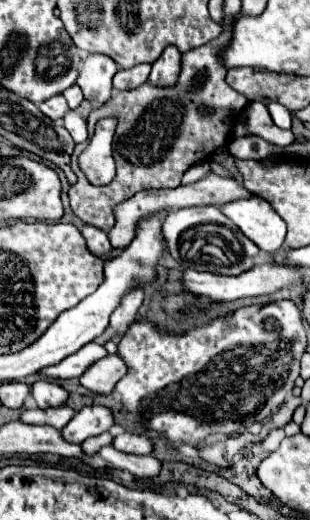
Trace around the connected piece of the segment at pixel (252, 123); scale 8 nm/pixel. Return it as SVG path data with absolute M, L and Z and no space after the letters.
M250 103L246 107L246 111L248 111L246 123L242 123L242 131L236 131L232 139L256 135L272 145L278 145L278 147L286 147L286 145L294 143L294 133L282 131L280 127L276 127L270 113L268 113L268 107L264 103Z

